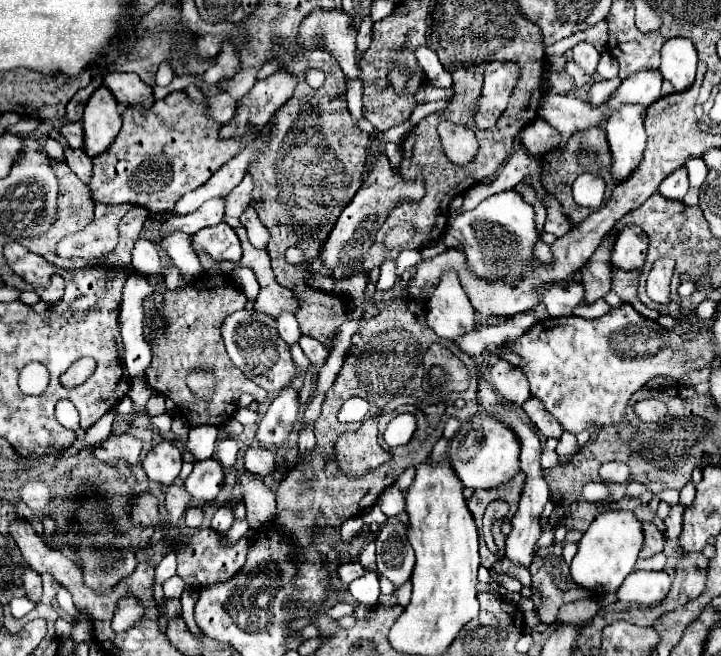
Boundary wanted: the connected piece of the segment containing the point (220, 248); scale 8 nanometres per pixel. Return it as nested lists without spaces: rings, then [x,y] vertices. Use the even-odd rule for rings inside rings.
[[[226,222],[198,230],[194,236],[190,236],[190,244],[196,254],[206,252],[214,260],[240,260],[242,256],[240,240],[236,232],[226,226]]]

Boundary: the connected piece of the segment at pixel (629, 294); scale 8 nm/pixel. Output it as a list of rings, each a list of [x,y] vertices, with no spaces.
[[[612,268],[612,290],[624,300],[624,302],[630,302],[634,308],[638,302],[638,274],[630,274],[630,272],[624,272],[624,270],[618,270],[618,268]]]

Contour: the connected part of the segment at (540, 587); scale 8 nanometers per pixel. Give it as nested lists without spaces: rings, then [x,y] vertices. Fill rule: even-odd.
[[[554,542],[546,548],[540,548],[534,554],[530,574],[532,574],[532,596],[530,598],[536,606],[536,614],[538,614],[540,622],[544,622],[544,624],[554,624],[554,620],[558,616],[558,608],[562,604],[588,598],[588,594],[584,590],[580,590],[572,580],[568,580],[568,566],[562,560],[562,542]]]

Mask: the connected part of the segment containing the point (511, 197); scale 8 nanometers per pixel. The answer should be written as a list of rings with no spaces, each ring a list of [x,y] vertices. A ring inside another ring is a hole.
[[[514,190],[492,194],[482,200],[478,208],[450,218],[448,234],[464,242],[468,266],[480,278],[516,282],[522,278],[526,262],[536,262],[532,252],[538,240],[538,232],[534,228],[534,210]]]

